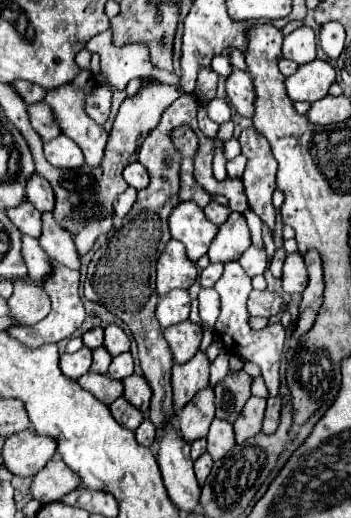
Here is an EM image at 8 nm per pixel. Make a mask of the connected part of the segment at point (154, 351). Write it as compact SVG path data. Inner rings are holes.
M184 94L172 106L166 108L164 120L148 134L144 144L138 150L138 160L148 168L150 174L150 186L138 192L138 198L128 212L124 224L120 230L108 232L104 248L98 248L88 264L88 276L84 282L84 296L86 300L98 302L104 308L108 308L114 316L118 316L134 334L134 340L138 344L138 358L144 372L144 378L148 380L152 388L152 400L148 418L156 426L156 432L164 430L164 422L170 422L174 418L174 406L172 406L172 386L170 386L170 366L174 364L172 352L162 336L162 326L156 320L156 304L158 304L158 292L156 292L156 262L158 256L164 252L164 246L168 244L170 230L166 228L166 220L170 212L180 204L178 190L180 190L180 154L172 146L170 130L172 122L188 122L192 130L198 136L198 150L194 156L194 178L198 184L210 192L228 198L228 206L234 212L244 212L249 205L244 191L244 186L239 178L226 178L216 180L212 174L212 140L202 134L196 122L198 112L198 96L196 94ZM164 154L172 156L172 164L164 166Z

